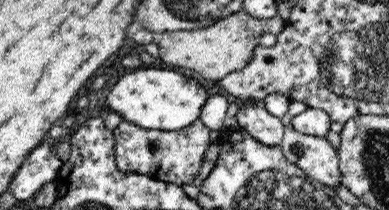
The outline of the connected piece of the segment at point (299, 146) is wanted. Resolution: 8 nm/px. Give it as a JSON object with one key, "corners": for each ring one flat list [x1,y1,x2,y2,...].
{"corners":[[285,125,282,152,310,178,336,189,341,183,339,151,324,136,300,134]]}

